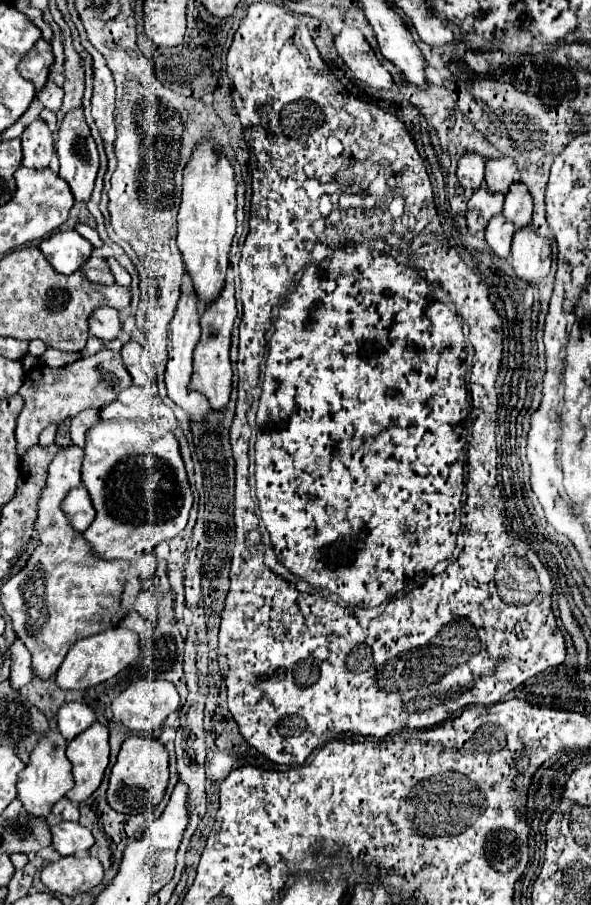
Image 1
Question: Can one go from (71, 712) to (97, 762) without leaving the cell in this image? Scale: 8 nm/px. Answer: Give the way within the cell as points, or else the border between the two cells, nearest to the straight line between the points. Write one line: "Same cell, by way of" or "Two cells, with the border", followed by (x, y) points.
Two cells, with the border (67, 742), (72, 741), (74, 737), (77, 737), (82, 731), (85, 731), (90, 725), (97, 722)

